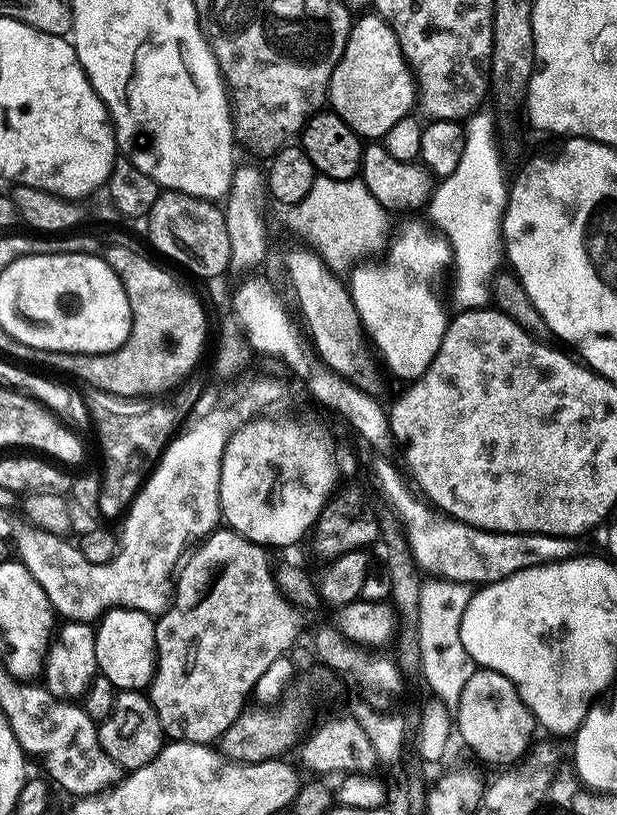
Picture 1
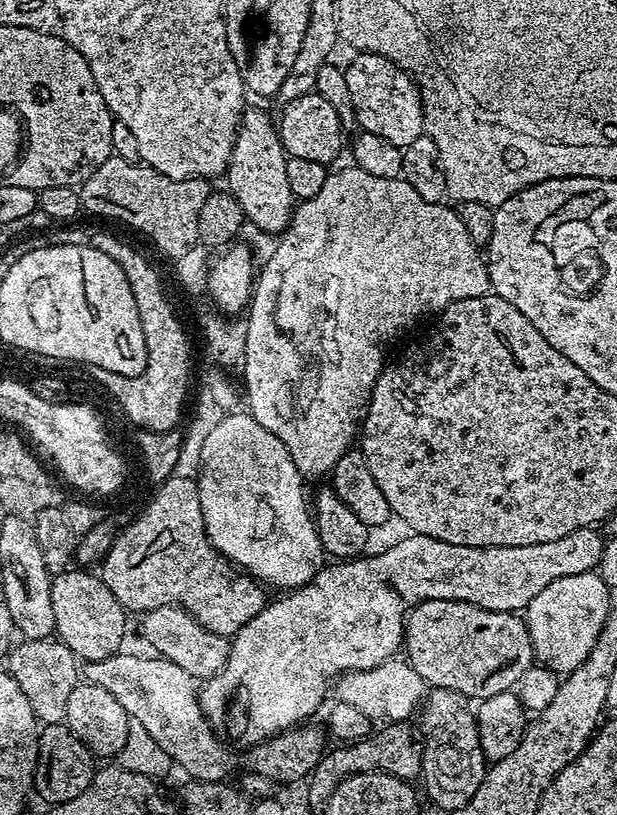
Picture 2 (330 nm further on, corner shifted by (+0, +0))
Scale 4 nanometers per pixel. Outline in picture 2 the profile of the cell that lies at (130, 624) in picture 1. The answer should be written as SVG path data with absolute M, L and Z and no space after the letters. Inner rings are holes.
M69 570L52 581L55 635L81 661L102 660L117 655L124 640L125 608L104 584L99 575L91 576L88 570Z

